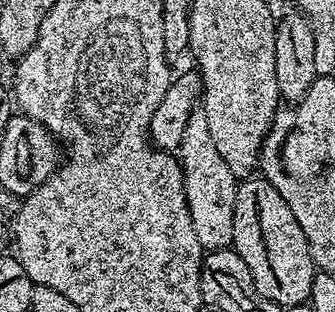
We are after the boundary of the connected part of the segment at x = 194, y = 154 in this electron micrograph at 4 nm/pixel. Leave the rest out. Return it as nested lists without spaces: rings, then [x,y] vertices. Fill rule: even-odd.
[[[197,109],[189,117],[189,125],[185,129],[185,137],[181,137],[181,145],[177,149],[177,158],[183,166],[183,184],[189,205],[189,213],[193,217],[193,229],[197,233],[197,241],[201,241],[204,252],[220,251],[231,247],[233,241],[233,209],[237,201],[239,183],[233,169],[225,165],[213,136],[209,134],[209,121],[205,121],[205,113]]]

